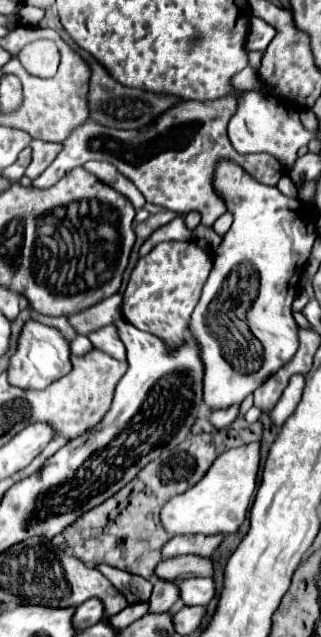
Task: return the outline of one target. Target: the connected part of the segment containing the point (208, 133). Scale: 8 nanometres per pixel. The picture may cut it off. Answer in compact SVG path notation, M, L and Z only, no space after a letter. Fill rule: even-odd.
M238 93L224 95L216 101L206 101L206 105L208 107L202 107L202 103L198 101L182 101L178 103L178 107L172 107L172 111L166 111L166 115L160 115L156 123L148 123L148 127L136 131L110 129L86 121L70 133L70 137L62 143L62 153L36 181L32 181L32 187L52 187L70 169L80 167L90 159L110 161L120 173L124 173L124 177L128 177L138 187L138 191L146 197L146 203L160 205L182 215L188 211L200 211L200 223L210 227L226 211L224 201L212 191L214 163L220 157L238 163L244 171L248 171L256 181L264 185L276 185L284 175L284 165L268 153L240 155L236 149L230 147L226 123L238 109Z

